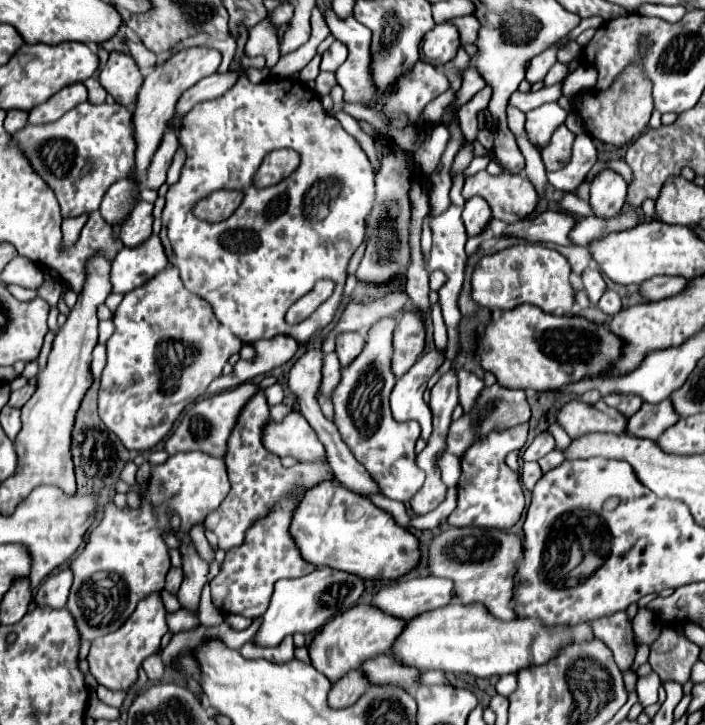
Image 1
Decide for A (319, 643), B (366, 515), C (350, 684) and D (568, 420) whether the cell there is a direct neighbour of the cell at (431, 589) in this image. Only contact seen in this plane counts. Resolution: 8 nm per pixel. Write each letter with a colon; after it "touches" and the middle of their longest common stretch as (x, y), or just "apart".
A: touches (387, 613)
B: touches (391, 581)
C: apart
D: apart

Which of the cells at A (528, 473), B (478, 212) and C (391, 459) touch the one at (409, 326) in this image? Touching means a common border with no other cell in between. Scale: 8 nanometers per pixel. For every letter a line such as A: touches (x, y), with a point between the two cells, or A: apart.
A: apart
B: apart
C: touches (392, 349)

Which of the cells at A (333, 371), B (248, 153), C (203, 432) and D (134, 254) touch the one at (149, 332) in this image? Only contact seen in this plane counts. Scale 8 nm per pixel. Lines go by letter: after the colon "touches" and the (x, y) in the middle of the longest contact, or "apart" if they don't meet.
A: apart
B: touches (207, 302)
C: touches (173, 428)
D: touches (146, 282)

